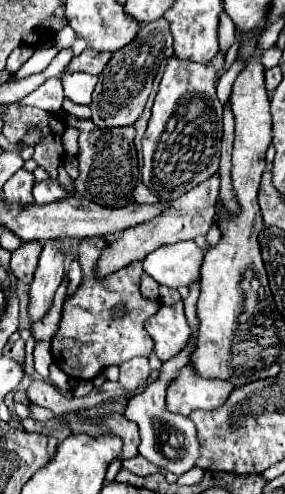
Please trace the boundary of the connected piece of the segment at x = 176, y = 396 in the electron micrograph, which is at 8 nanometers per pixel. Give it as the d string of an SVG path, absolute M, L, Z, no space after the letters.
M185 366L175 382L171 382L167 390L167 410L175 414L189 416L193 410L213 410L221 406L221 402L233 390L231 382L205 380L197 378L189 366Z

